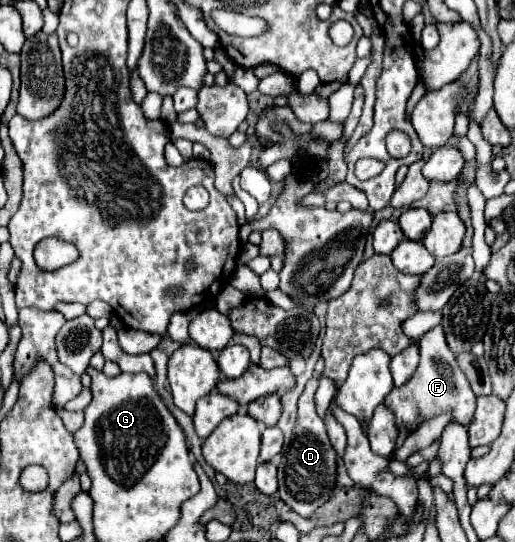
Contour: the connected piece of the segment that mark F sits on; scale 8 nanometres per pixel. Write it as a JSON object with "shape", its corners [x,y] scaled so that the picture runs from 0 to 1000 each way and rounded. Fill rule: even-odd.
{"shape":[[[856,601],[837,605],[814,627],[814,642],[817,642],[817,668],[814,668],[802,697],[790,705],[790,712],[763,716],[755,723],[755,731],[748,734],[748,745],[763,756],[763,764],[771,771],[771,786],[779,786],[779,779],[783,779],[790,786],[790,793],[798,797],[806,790],[810,760],[817,760],[821,771],[833,775],[868,756],[880,756],[883,779],[899,779],[907,786],[922,760],[922,727],[918,727],[903,690],[891,683],[891,675],[883,668],[883,653],[876,653],[876,646],[864,631],[860,605]]]}

